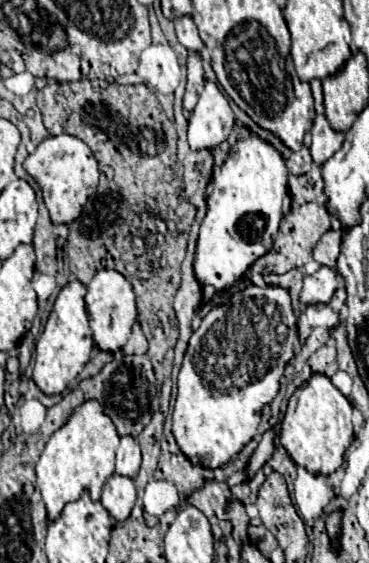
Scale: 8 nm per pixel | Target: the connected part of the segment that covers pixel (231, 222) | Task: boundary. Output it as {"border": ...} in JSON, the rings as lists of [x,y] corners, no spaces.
{"border":[[[248,136],[232,144],[224,164],[218,170],[214,170],[212,182],[214,188],[208,190],[208,198],[206,198],[208,214],[200,226],[194,272],[196,278],[202,282],[202,286],[212,284],[216,286],[218,292],[222,292],[230,288],[258,256],[266,254],[272,248],[272,242],[278,232],[278,224],[282,220],[282,200],[288,192],[288,168],[284,164],[282,154],[270,142],[258,136]]]}

